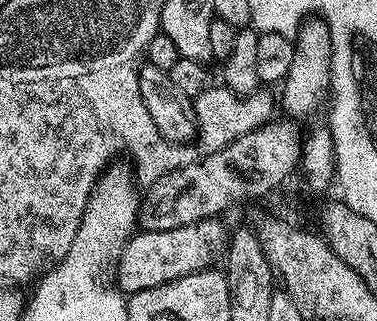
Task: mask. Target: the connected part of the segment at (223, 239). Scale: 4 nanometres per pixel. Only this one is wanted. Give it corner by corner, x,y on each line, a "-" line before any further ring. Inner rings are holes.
218,217
197,221
194,225
176,227
172,231
138,231
126,242
122,260
116,266
116,281
123,294
144,291
148,287
160,287
172,279
198,273
207,268
214,256
223,252
228,241
228,229
221,225

